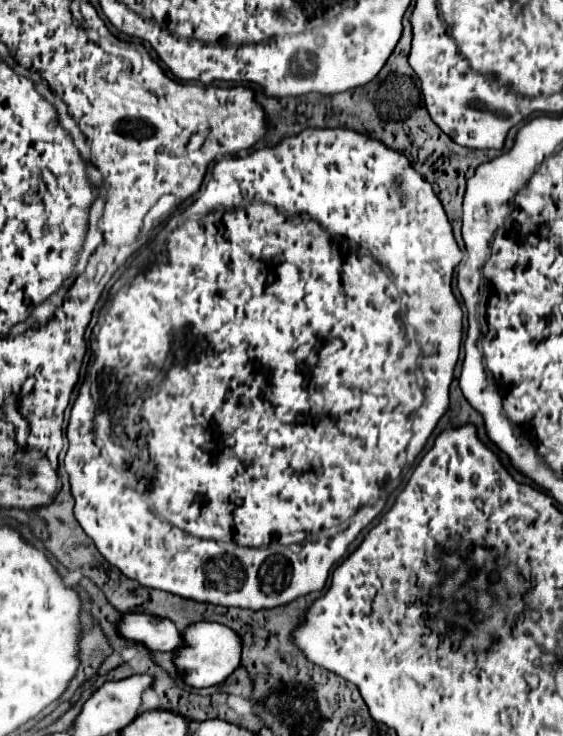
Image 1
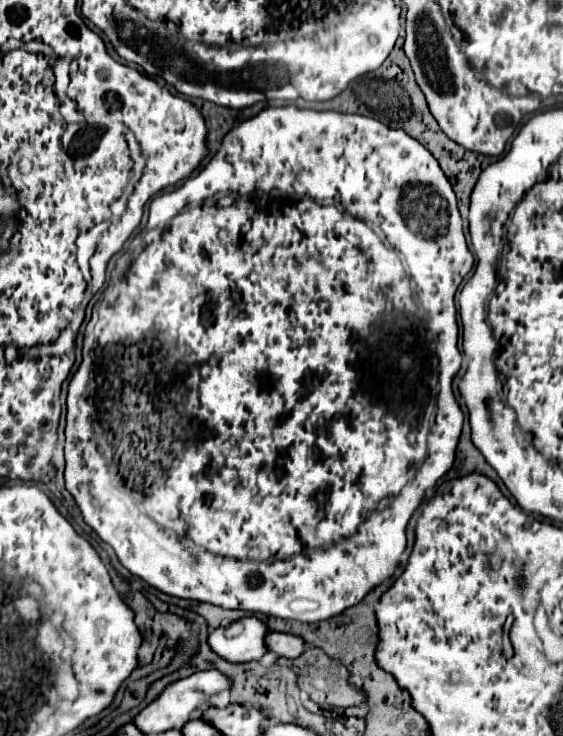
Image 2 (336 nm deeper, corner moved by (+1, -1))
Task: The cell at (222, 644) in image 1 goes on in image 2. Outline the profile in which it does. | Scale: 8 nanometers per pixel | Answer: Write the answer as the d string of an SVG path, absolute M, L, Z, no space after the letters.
M270 633L270 651L276 651L282 657L300 657L308 645L302 637L292 633Z

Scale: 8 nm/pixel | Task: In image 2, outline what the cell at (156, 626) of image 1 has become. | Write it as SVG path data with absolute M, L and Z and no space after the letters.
M244 617L228 627L218 627L210 631L208 643L226 661L234 663L244 663L244 661L254 661L260 659L262 655L268 653L266 637L270 629L264 621L258 617Z

